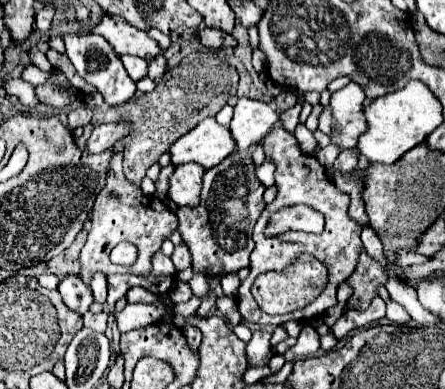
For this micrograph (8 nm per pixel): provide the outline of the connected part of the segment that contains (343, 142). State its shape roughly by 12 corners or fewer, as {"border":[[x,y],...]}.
{"border":[[357,83],[333,93],[319,129],[341,149],[365,131],[365,91]]}

